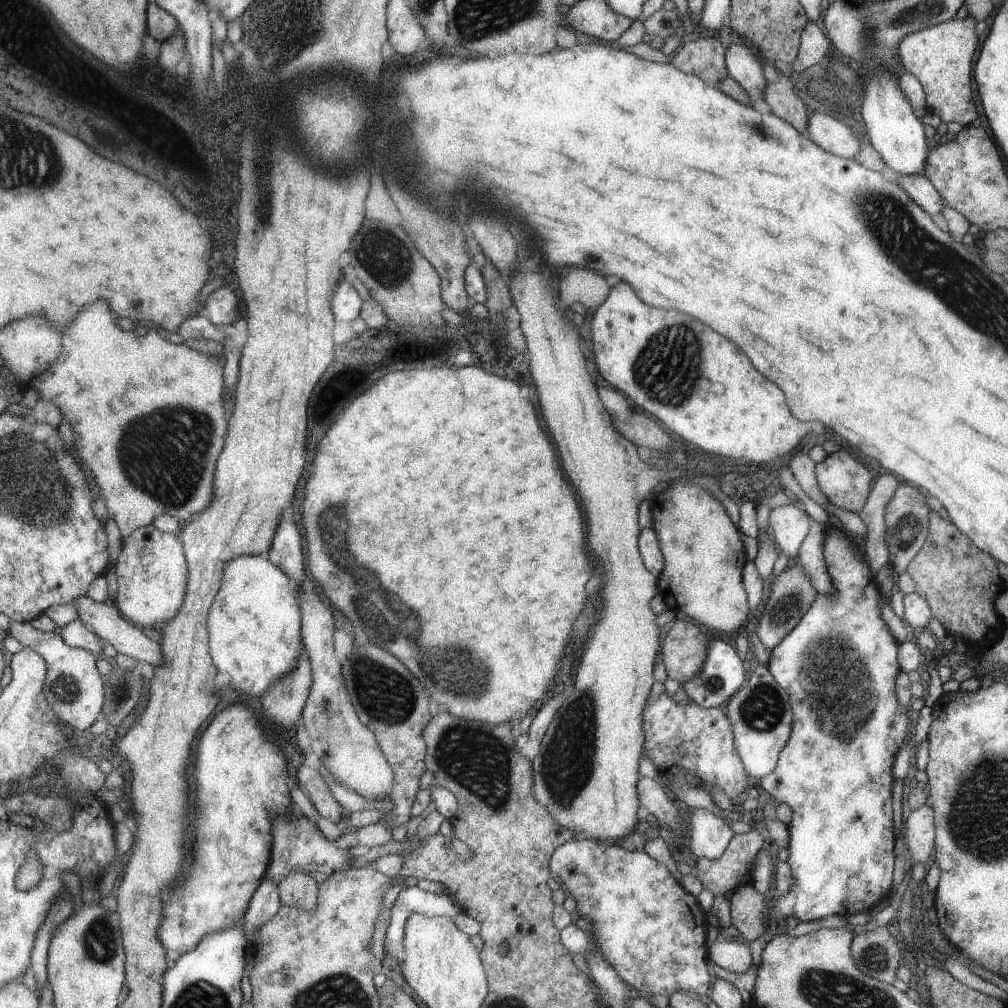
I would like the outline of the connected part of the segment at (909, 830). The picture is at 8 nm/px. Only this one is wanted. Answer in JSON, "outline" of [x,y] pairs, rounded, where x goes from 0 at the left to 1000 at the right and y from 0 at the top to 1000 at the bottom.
{"outline":[[[922,797],[904,804],[896,827],[899,848],[910,857],[919,855],[926,841],[926,810]]]}

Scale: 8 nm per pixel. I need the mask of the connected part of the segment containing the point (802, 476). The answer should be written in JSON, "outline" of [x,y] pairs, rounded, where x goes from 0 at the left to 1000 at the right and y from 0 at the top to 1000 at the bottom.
{"outline":[[[789,450],[783,456],[783,465],[799,492],[809,500],[814,502],[814,504],[824,501],[824,498],[818,492],[818,488],[813,486],[813,482],[811,482],[808,470],[808,458],[803,454],[802,450]]]}

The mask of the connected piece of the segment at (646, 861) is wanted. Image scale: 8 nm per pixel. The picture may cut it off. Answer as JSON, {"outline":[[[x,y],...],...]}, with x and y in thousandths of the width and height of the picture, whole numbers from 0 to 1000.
{"outline":[[[569,831],[563,833],[560,837],[554,839],[547,848],[547,855],[545,855],[545,863],[547,863],[547,871],[553,873],[557,880],[566,889],[570,894],[572,905],[574,909],[581,908],[586,917],[588,917],[588,929],[590,929],[590,935],[594,938],[594,942],[598,944],[598,950],[608,958],[608,962],[621,976],[624,976],[626,980],[632,982],[632,984],[638,984],[638,986],[649,986],[664,989],[668,984],[682,985],[693,989],[699,989],[701,987],[701,980],[703,980],[703,964],[701,964],[701,938],[699,938],[699,923],[697,919],[693,919],[690,915],[689,903],[691,902],[691,893],[683,887],[678,885],[678,881],[670,875],[670,871],[666,869],[666,865],[660,861],[655,855],[650,855],[649,851],[645,851],[638,844],[623,845],[622,843],[615,841],[613,838],[600,839],[596,835],[590,835],[584,831]]]}

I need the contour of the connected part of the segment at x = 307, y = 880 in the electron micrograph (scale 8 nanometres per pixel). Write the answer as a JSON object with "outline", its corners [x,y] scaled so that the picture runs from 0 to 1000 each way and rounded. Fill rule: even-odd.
{"outline":[[[301,863],[289,865],[278,876],[279,896],[293,899],[305,905],[313,905],[314,901],[317,878],[314,873]]]}

